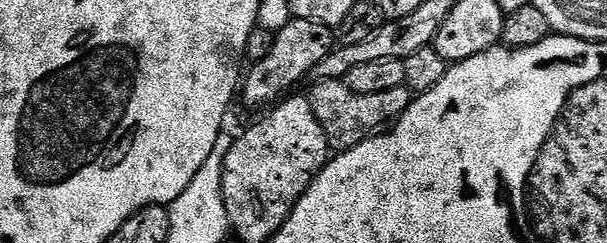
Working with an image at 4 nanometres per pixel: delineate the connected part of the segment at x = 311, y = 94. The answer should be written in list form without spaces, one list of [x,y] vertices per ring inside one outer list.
[[[323,79],[312,85],[314,87],[307,91],[309,104],[327,137],[330,148],[337,153],[349,151],[378,129],[384,128],[390,121],[396,120],[409,108],[411,102],[411,92],[406,86],[387,89],[383,93],[364,95],[355,93],[340,79]]]

